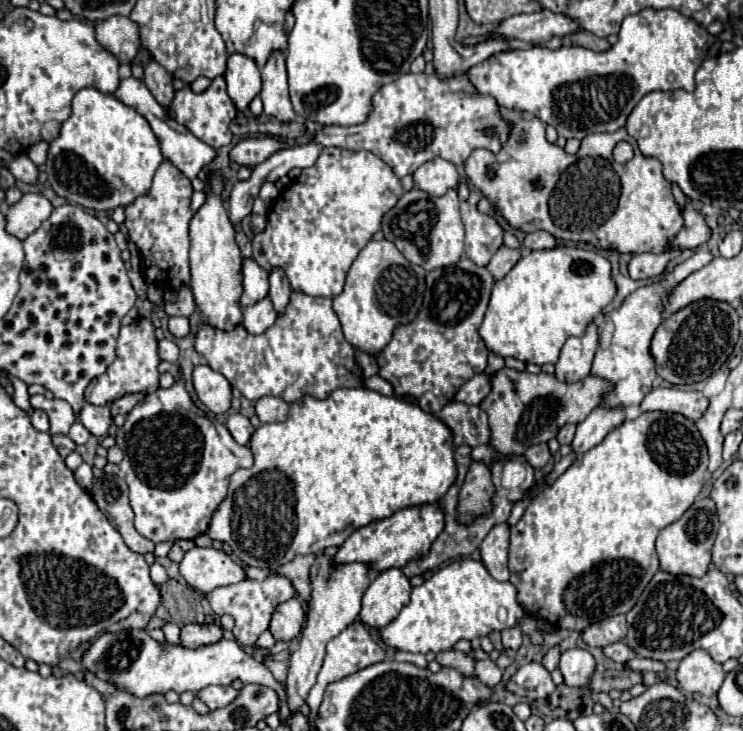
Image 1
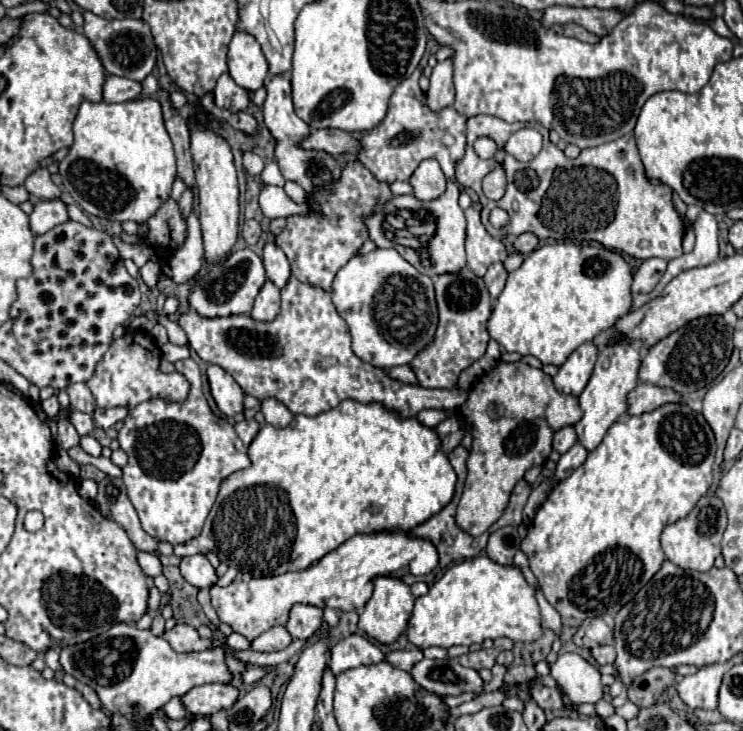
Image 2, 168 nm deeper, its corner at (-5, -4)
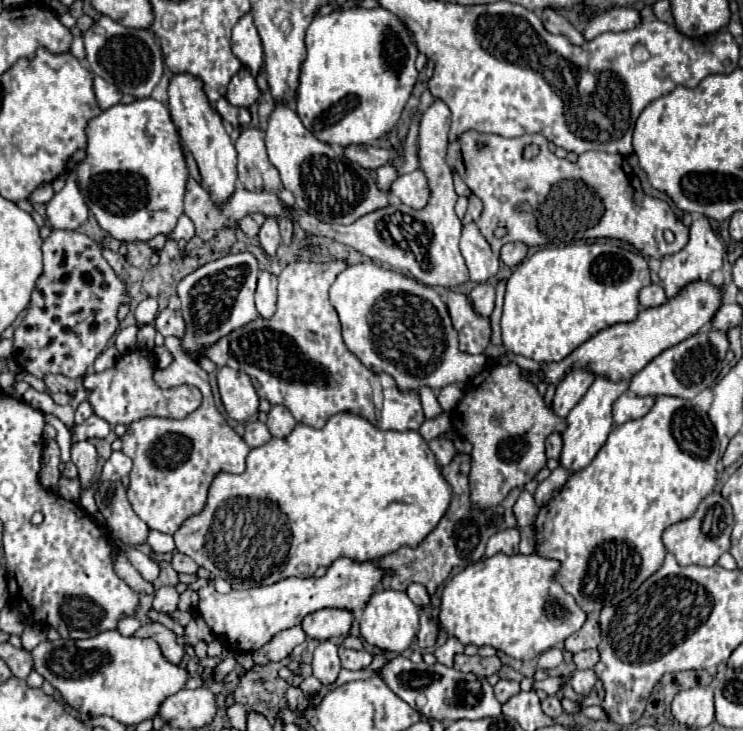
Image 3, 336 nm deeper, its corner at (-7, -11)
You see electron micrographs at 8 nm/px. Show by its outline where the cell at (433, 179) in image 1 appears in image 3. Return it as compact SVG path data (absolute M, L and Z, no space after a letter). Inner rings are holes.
M414 170L410 174L398 176L392 182L392 188L396 198L400 198L402 204L410 206L410 208L424 208L426 200L430 198L430 190L426 184L426 176L422 170Z

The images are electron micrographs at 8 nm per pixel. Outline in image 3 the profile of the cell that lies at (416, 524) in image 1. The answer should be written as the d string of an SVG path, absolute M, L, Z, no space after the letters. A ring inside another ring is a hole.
M338 558L322 578L284 578L272 586L232 590L230 594L218 594L214 582L208 580L204 588L198 590L198 616L208 624L214 636L224 638L230 648L240 652L256 652L268 644L278 632L298 626L304 616L322 608L346 608L360 610L366 606L374 590L382 580L376 562L354 562L350 558Z

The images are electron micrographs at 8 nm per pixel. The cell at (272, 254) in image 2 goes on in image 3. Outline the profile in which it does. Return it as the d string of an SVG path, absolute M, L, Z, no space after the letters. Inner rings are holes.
M266 216L264 224L260 226L258 240L260 240L260 246L262 246L262 248L264 248L268 254L274 254L274 252L276 252L276 248L280 246L278 218L274 218L274 216Z

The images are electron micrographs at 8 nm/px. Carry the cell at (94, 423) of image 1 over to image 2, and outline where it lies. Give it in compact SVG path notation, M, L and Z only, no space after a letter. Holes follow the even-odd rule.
M86 383L70 385L70 387L66 389L66 393L70 395L70 407L72 407L74 411L82 411L82 413L88 413L88 415L94 413L96 403L94 403L94 397L92 397L90 389L86 387Z

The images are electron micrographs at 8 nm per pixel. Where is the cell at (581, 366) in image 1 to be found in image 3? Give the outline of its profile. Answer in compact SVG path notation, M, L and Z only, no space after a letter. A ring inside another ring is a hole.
M572 370L558 386L552 400L552 410L556 416L566 418L568 412L582 400L582 396L592 386L594 376L588 370Z

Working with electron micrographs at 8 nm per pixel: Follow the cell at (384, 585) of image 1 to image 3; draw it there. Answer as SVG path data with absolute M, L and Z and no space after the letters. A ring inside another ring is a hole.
M398 590L374 592L360 618L360 634L372 646L402 654L418 634L418 608L406 596L406 592L398 592Z

